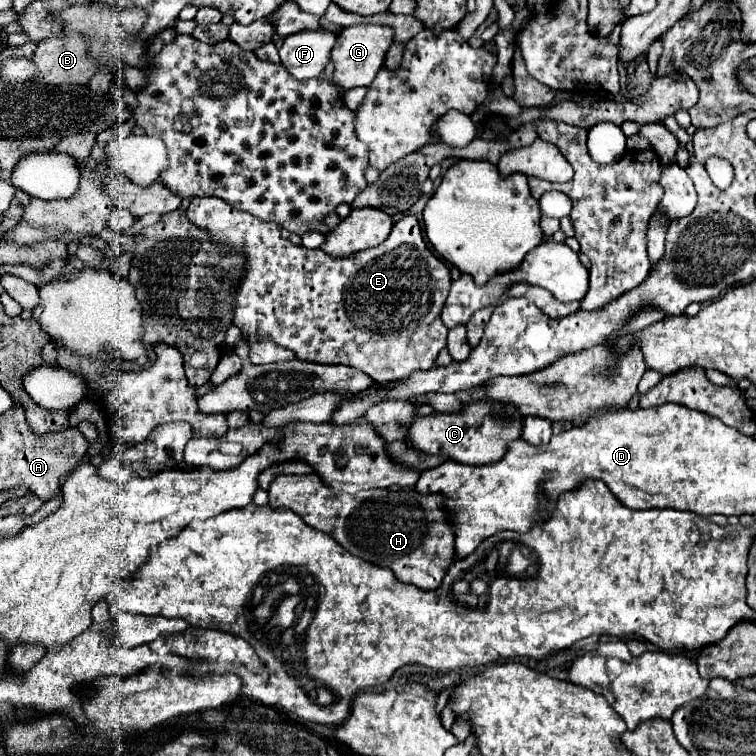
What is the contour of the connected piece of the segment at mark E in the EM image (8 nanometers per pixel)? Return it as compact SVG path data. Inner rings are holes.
M216 197L192 199L186 213L188 219L206 229L216 243L246 249L246 275L238 285L236 307L232 313L234 325L242 331L248 343L274 341L294 351L300 361L356 367L370 375L376 383L402 379L412 371L426 371L428 367L434 367L440 349L446 347L448 329L440 321L440 311L450 289L450 271L426 247L414 215L402 217L380 247L356 253L348 259L332 259L322 249L292 245L288 239L280 237L280 227L276 223L260 221L254 215L236 211ZM418 325L424 325L426 329L418 331ZM404 329L408 329L408 333L400 335Z

